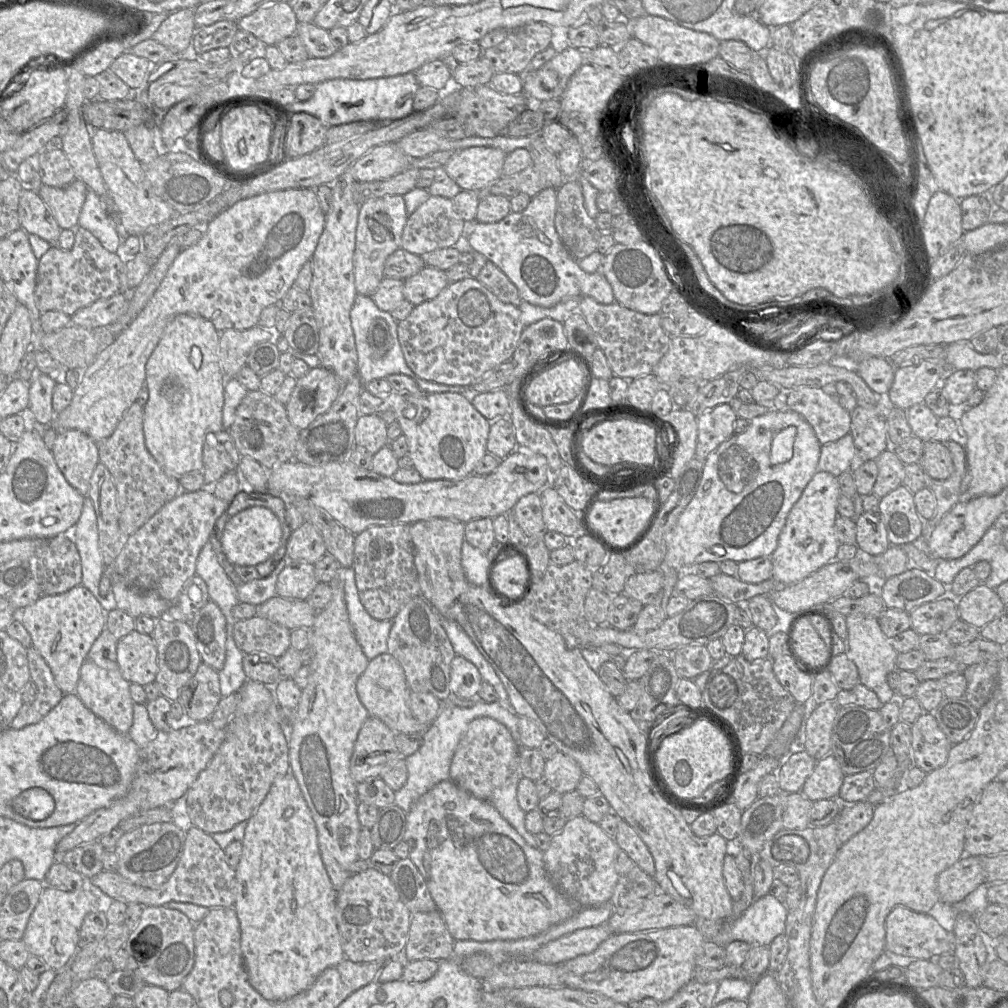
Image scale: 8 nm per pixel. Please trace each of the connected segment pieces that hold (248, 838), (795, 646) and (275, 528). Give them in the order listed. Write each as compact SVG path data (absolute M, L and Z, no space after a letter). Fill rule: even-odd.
M291 772L275 779L263 802L247 821L244 838L241 843L242 855L235 869L236 898L233 908L236 911L240 923L243 963L251 985L262 997L269 1001L284 1001L306 990L325 969L345 959L336 921L336 897L338 891L334 888L323 864L315 822L303 798L298 782Z
M803 618L796 624L791 647L797 659L808 669L816 669L825 661L827 645L813 627L810 618Z
M251 507L232 516L222 532L221 545L227 560L234 566L256 566L279 548L282 527L276 515L265 507Z

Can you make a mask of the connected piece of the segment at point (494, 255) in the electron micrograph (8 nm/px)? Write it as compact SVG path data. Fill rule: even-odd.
M546 188L521 212L510 212L494 223L467 224L461 240L495 264L517 287L522 300L549 308L575 297L591 297L601 304L615 302L612 287L601 272L587 273L562 244L555 228L557 189Z

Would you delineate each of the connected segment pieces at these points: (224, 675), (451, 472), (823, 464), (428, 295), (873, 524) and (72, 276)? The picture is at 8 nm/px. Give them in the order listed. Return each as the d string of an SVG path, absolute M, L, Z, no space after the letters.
M230 626L226 639L226 658L223 668L219 671L222 698L237 692L248 681L243 670L244 655L235 643Z
M363 390L360 415L390 411L395 415L409 446L409 457L423 480L460 479L471 475L476 464L487 453L491 421L472 404L470 395L455 392L414 396L391 392L385 396Z
M850 433L834 442L822 445L817 472L825 471L837 477L849 471L854 453L854 440Z
M426 266L404 280L405 300L413 305L432 300L449 285L445 271Z
M863 512L855 518L856 546L860 554L875 556L890 547L887 530L878 513Z
M80 226L71 229L75 235L71 249L62 250L52 245L38 260L35 301L41 314L54 310L72 316L78 310L119 292L125 262L116 252L105 249L89 230Z

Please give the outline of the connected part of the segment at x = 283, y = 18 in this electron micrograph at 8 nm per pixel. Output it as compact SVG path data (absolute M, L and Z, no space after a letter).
M280 2L263 5L251 14L241 18L238 27L253 34L263 45L276 45L293 36L299 22L291 3Z

